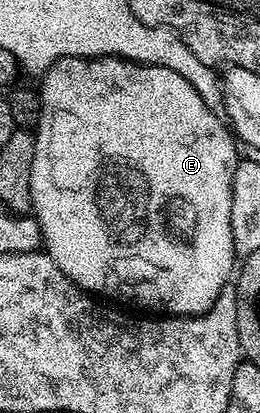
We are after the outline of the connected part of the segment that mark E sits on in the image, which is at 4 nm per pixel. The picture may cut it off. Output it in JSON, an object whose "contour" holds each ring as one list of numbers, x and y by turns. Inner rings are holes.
{"contour":[[104,55,97,59,82,59,71,57,69,59,58,59,48,71,42,72,43,84,37,87,39,92,39,121,34,128,35,156,33,157,33,169,29,177,29,189,31,190,31,211,35,220,41,225,43,234,43,247,45,253,69,277,78,285,82,291,86,291,95,297,102,297,107,301,120,299,123,303,132,303,135,307,144,307,147,313,166,313,167,315,204,315,210,307,215,304,215,298,228,286,227,278,232,278,237,267,237,256,235,253,235,242,233,241,233,225,231,224,231,210,233,209,233,173,237,162,235,155,236,140,232,132,225,126,224,120,219,119,211,112,211,107,199,96,199,91,192,80,181,77,181,73,173,73,168,67,158,67,152,63,132,63,130,59,117,59,114,55]]}

